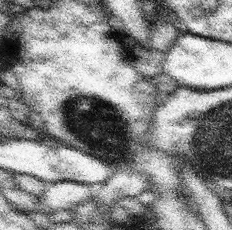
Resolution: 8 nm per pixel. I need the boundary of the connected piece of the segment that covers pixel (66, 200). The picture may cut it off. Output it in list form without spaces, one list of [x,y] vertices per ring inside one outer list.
[[[60,181],[49,185],[41,199],[43,210],[57,212],[61,209],[73,210],[79,204],[89,201],[95,194],[96,188],[76,181]]]

